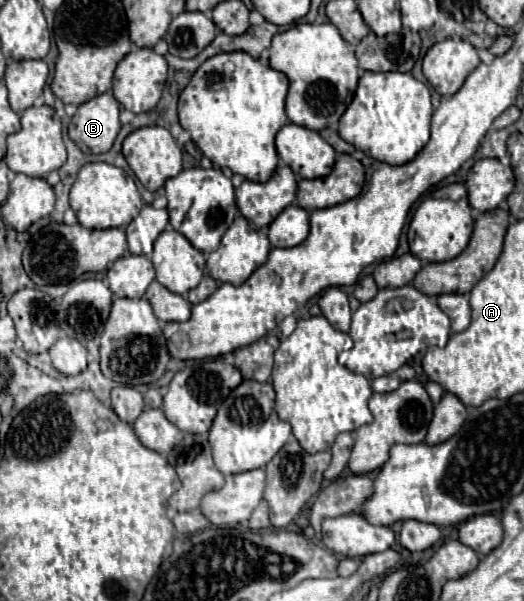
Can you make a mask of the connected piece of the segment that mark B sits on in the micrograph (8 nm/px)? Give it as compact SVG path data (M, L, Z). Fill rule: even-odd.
M111 92L83 102L69 122L69 138L81 150L89 150L91 154L107 152L119 130L119 104Z

